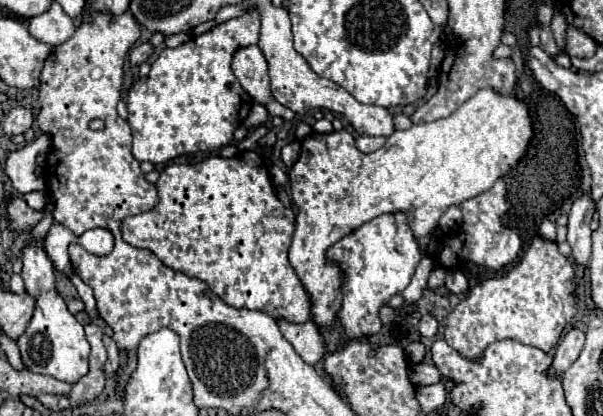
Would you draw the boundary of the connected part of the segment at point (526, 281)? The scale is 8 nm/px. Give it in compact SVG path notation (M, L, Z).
M535 237L531 241L527 253L505 277L485 283L483 290L470 292L470 296L463 299L453 309L453 313L447 319L447 327L445 327L445 341L453 349L457 349L465 359L471 359L471 361L479 361L483 357L485 349L491 343L501 341L501 339L513 339L523 345L531 345L531 347L537 347L537 349L549 353L559 343L559 337L561 337L565 325L569 323L569 319L575 315L577 299L573 297L573 291L575 291L573 277L575 277L573 263L559 253L557 245L551 241L545 241L541 237Z

